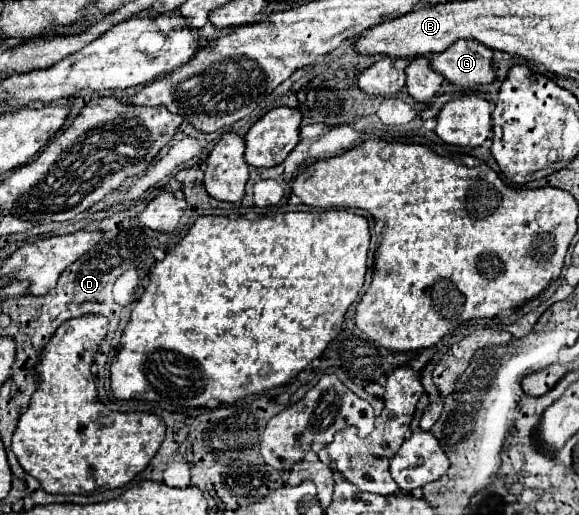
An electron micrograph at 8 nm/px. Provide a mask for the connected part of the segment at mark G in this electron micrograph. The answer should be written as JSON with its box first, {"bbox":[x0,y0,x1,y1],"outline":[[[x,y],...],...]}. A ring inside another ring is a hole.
{"bbox":[429,40,495,88],"outline":[[[457,40],[445,52],[433,54],[429,64],[433,70],[441,72],[441,76],[447,78],[451,84],[459,88],[471,88],[495,80],[491,56],[493,50],[479,42]]]}

